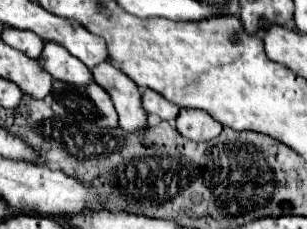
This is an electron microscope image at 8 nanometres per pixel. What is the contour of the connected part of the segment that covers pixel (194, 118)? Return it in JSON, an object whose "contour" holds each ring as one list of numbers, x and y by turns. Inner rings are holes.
{"contour":[[181,109,177,117,177,131,191,141,211,141,221,133,223,125,219,125,207,111,199,109]]}

